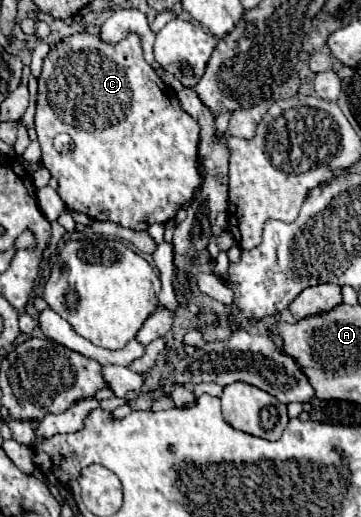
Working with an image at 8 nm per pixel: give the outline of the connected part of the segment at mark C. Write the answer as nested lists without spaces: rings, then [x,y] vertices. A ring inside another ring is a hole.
[[[75,33],[71,37],[65,37],[59,45],[55,45],[49,55],[45,57],[43,63],[43,73],[39,77],[39,99],[37,99],[37,113],[35,113],[35,131],[39,135],[39,143],[41,143],[41,161],[43,165],[51,171],[51,175],[59,181],[59,197],[63,199],[67,209],[79,211],[89,215],[91,219],[97,221],[111,221],[117,223],[121,227],[133,229],[133,231],[145,231],[149,225],[153,223],[167,223],[169,219],[173,219],[177,215],[177,211],[189,203],[193,199],[193,195],[197,193],[197,189],[201,187],[201,173],[199,173],[199,163],[197,163],[197,145],[199,145],[199,123],[187,115],[181,105],[179,99],[175,95],[175,91],[163,83],[163,79],[153,71],[153,67],[143,59],[143,49],[141,49],[141,37],[137,33],[129,33],[129,47],[121,45],[111,49],[109,45],[103,45],[99,41],[99,37],[89,35],[89,33]],[[67,133],[73,141],[73,149],[71,153],[59,153],[55,149],[55,137]]]

